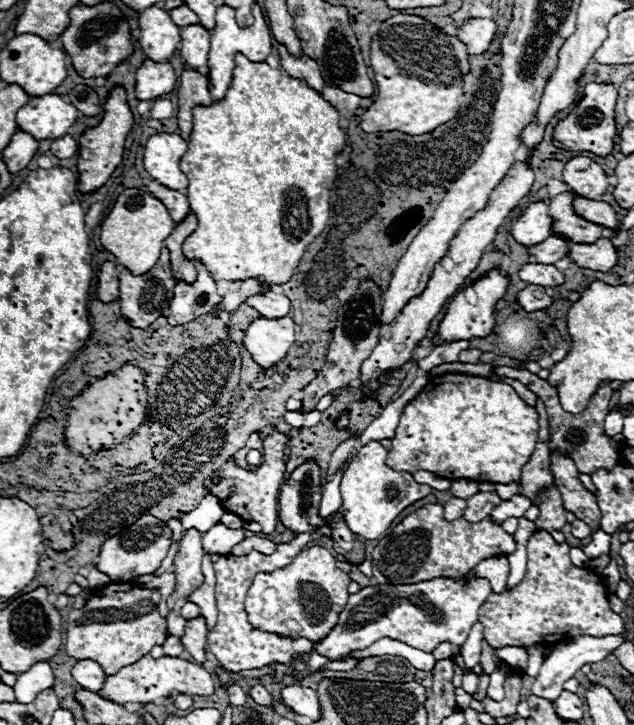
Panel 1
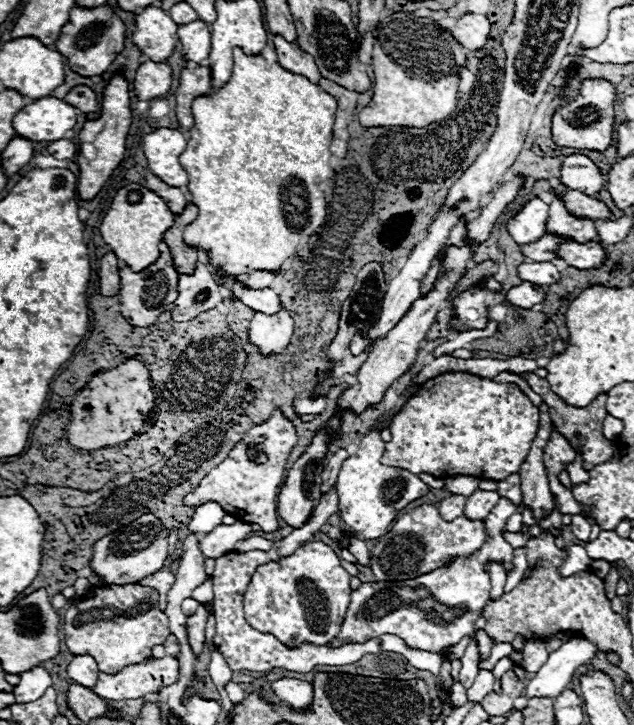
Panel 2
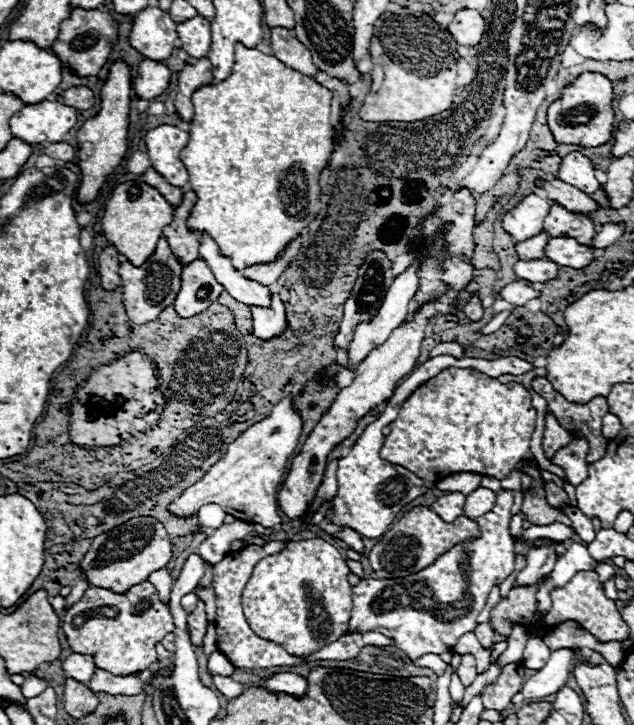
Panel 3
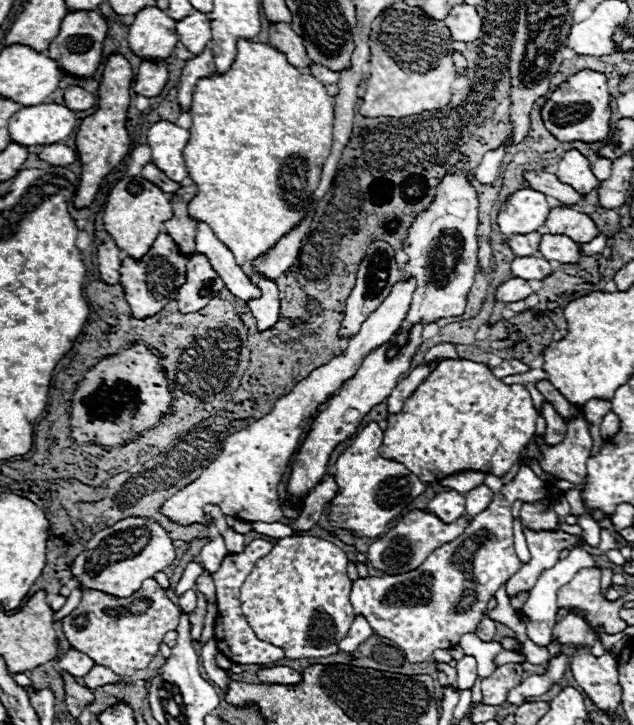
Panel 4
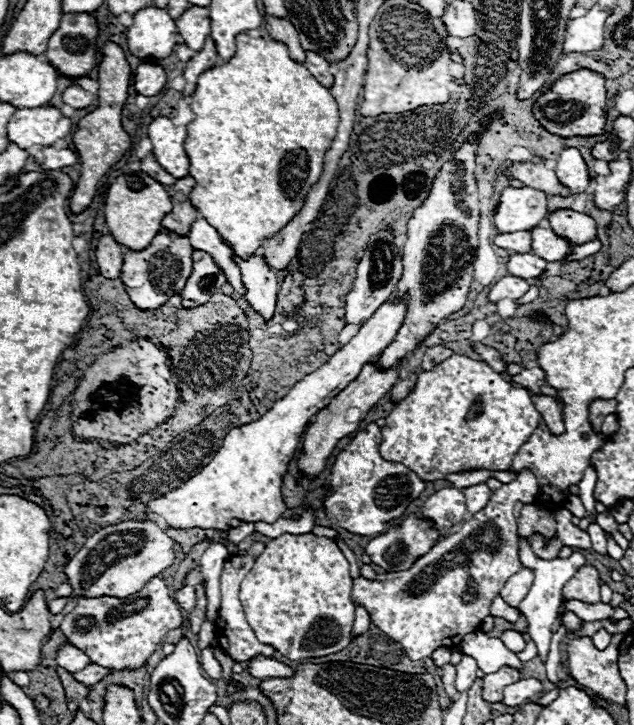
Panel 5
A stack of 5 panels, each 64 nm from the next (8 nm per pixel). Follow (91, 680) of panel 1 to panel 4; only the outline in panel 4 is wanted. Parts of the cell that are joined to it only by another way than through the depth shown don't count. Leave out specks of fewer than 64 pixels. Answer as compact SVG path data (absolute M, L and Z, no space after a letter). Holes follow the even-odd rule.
M70 648L68 652L64 652L60 656L60 668L76 678L84 676L92 666L94 666L94 662L90 660L90 656L86 656L84 652L78 652L74 648Z

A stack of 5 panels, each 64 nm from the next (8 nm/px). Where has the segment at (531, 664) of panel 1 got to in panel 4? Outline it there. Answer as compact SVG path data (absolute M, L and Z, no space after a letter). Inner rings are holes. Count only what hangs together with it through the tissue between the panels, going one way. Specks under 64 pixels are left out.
M530 639L524 642L524 650L522 652L528 656L528 662L532 662L532 664L546 664L546 660L548 660L548 650L546 648L538 648Z

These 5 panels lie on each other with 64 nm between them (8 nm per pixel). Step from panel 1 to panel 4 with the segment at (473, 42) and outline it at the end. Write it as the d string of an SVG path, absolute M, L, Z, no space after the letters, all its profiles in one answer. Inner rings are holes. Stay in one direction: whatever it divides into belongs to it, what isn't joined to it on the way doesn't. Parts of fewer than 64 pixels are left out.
M456 4L444 22L446 22L448 30L452 32L452 38L460 40L460 42L476 40L482 32L482 20L480 20L476 8L468 6L468 4Z

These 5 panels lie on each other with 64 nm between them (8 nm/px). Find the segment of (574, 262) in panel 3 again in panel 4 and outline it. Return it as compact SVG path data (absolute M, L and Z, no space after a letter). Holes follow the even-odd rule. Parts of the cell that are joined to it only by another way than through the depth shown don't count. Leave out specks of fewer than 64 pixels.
M542 234L538 252L544 260L548 262L558 260L560 264L574 264L582 258L576 242L570 240L568 236L558 236L558 234Z

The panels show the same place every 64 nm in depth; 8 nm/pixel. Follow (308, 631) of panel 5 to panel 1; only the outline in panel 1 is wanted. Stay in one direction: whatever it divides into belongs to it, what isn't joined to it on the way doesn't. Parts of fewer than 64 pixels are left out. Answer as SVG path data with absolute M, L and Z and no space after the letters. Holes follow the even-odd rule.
M308 546L284 568L258 572L246 594L246 614L254 628L274 632L284 638L324 640L336 626L340 612L348 602L350 578L336 568L336 558L322 546Z

